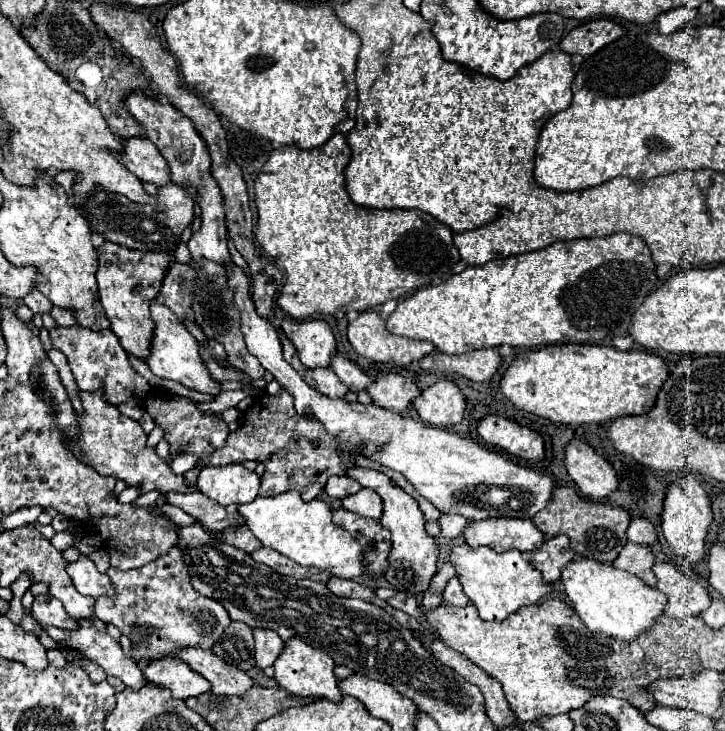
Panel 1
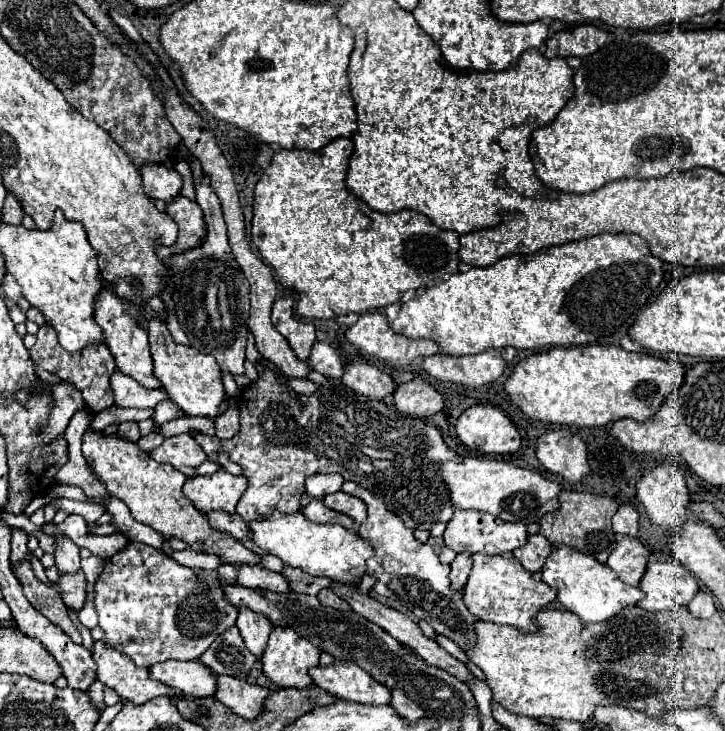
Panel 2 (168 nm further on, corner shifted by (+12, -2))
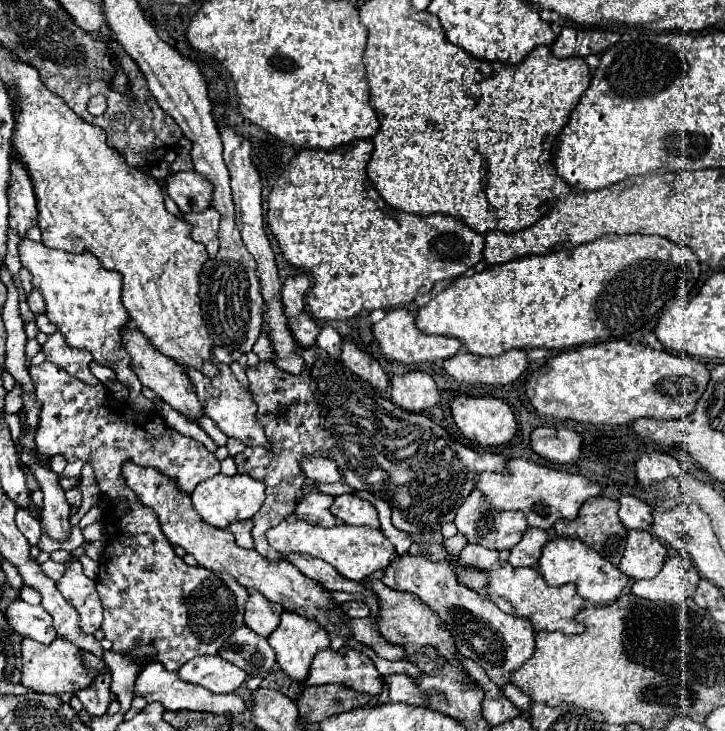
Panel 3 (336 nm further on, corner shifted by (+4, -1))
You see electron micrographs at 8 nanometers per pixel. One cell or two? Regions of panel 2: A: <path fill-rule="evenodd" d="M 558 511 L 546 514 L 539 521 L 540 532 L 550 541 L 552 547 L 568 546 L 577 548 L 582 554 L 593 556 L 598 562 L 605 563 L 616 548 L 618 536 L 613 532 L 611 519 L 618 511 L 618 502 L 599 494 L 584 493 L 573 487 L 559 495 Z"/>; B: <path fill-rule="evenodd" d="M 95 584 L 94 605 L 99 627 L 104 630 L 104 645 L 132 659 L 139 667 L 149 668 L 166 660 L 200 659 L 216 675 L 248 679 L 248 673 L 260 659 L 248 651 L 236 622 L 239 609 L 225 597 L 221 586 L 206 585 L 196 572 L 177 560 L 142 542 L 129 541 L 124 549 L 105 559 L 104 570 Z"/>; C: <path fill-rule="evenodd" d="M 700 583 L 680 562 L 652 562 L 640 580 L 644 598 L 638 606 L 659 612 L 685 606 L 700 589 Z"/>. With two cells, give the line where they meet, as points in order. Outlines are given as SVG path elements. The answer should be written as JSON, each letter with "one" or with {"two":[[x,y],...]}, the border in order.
{"A":"one","B":{"two":[[235,625],[221,632],[199,658]]},"C":"one"}

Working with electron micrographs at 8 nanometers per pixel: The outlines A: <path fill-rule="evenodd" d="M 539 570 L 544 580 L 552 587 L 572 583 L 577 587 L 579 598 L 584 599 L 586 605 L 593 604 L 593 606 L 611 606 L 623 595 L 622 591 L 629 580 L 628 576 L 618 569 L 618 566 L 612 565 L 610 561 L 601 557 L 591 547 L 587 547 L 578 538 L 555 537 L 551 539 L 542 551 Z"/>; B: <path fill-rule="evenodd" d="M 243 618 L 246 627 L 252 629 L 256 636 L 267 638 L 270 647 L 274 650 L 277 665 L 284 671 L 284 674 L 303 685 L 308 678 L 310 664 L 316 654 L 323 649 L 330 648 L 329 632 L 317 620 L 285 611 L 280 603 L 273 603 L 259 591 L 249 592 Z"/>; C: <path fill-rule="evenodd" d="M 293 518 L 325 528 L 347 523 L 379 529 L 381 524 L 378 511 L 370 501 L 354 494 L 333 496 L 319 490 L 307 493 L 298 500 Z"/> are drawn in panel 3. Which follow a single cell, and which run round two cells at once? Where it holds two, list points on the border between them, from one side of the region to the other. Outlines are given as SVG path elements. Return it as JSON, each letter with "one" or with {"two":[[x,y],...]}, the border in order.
{"A":"one","B":{"two":[[284,610],[275,629],[266,637]]},"C":{"two":[[333,496],[329,510],[338,522]]}}

